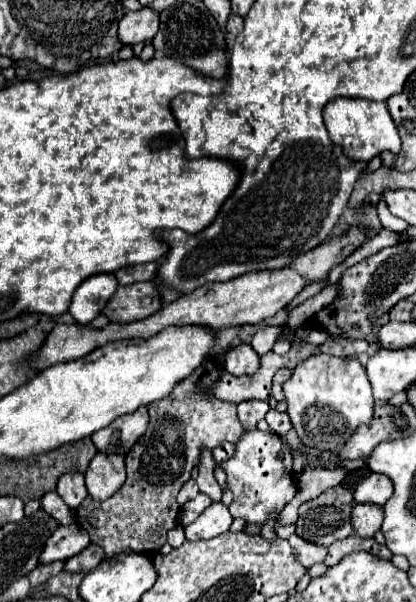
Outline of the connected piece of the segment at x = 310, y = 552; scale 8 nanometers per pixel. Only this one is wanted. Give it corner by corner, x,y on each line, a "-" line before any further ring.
292,534
288,538
288,542
290,542
296,558
302,562
304,568
310,568
316,562
324,562
324,558
326,558
326,548
322,548
318,544
310,544
304,538
298,538
296,534

